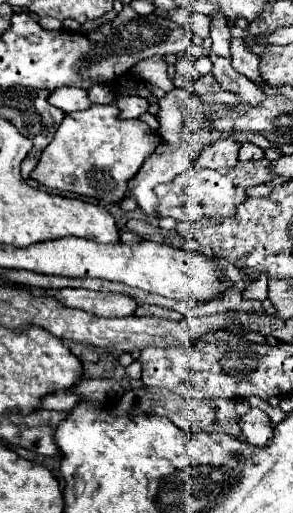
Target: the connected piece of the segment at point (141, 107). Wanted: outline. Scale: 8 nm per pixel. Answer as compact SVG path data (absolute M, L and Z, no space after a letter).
M126 96L126 98L118 98L116 106L120 108L118 118L130 120L130 118L140 118L148 110L148 100L140 96Z

